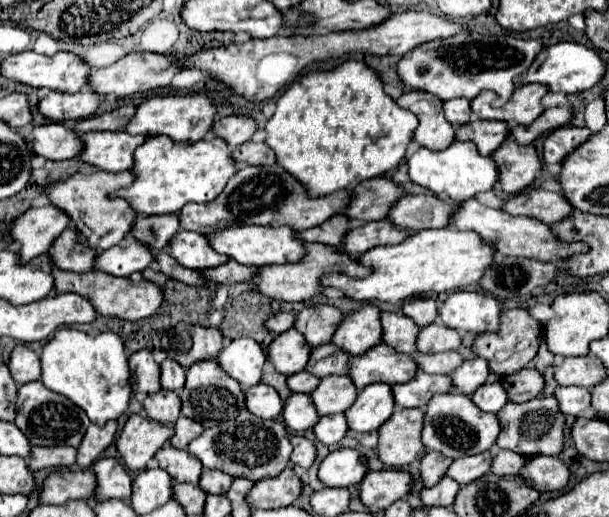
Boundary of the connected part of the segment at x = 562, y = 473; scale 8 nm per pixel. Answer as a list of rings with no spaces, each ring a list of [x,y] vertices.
[[[533,456],[523,468],[523,478],[539,492],[563,490],[569,482],[569,468],[557,456]]]

